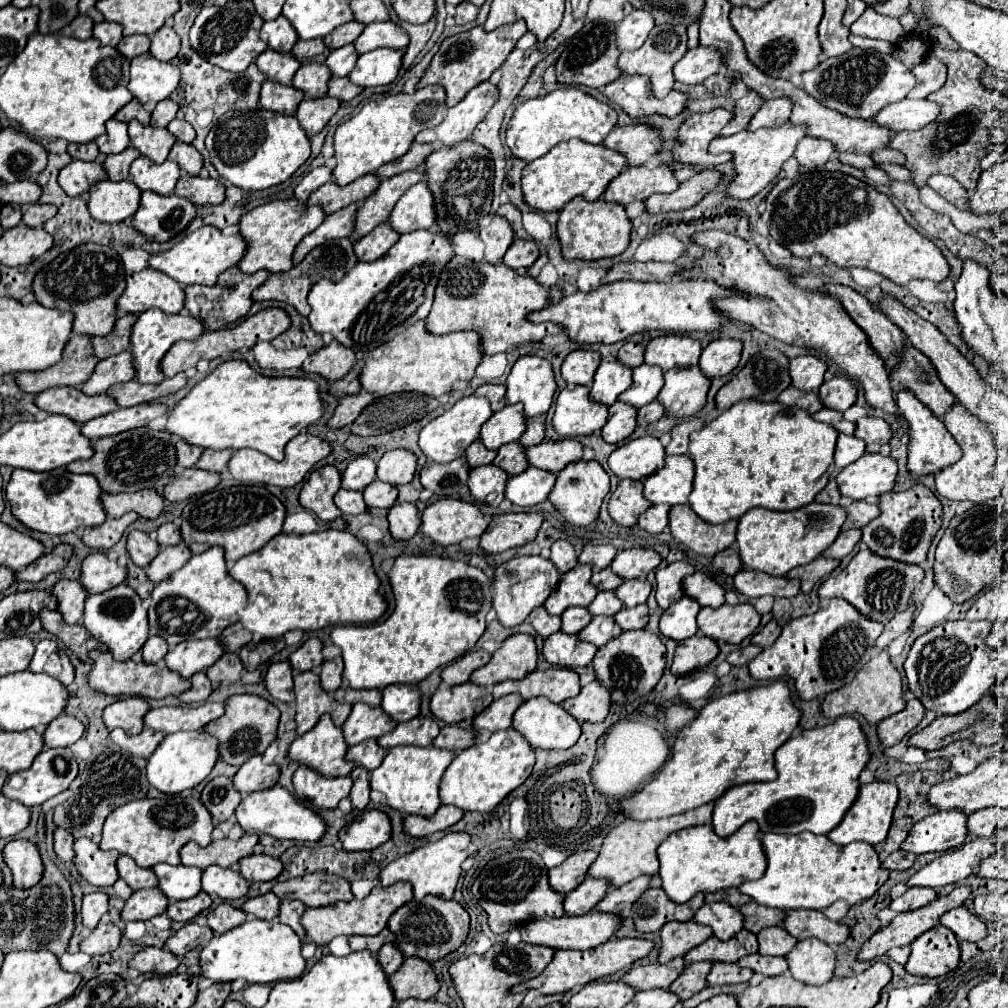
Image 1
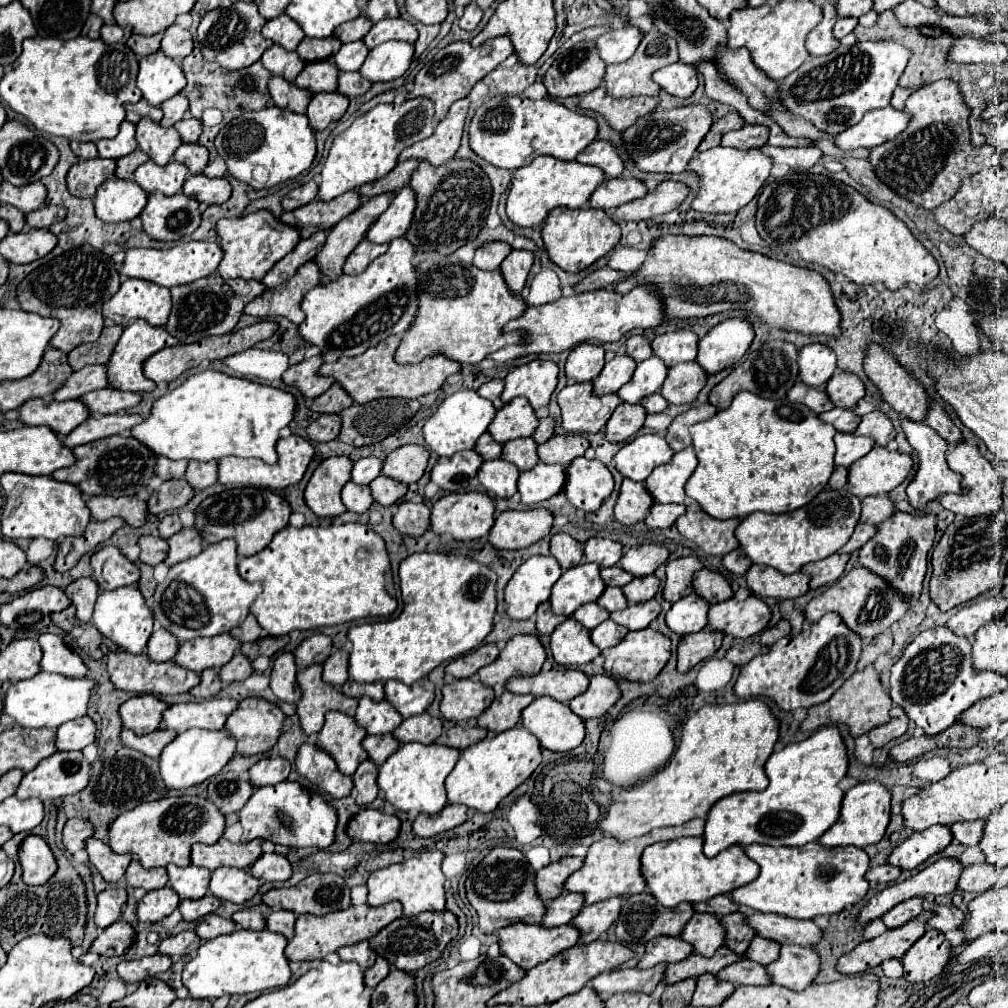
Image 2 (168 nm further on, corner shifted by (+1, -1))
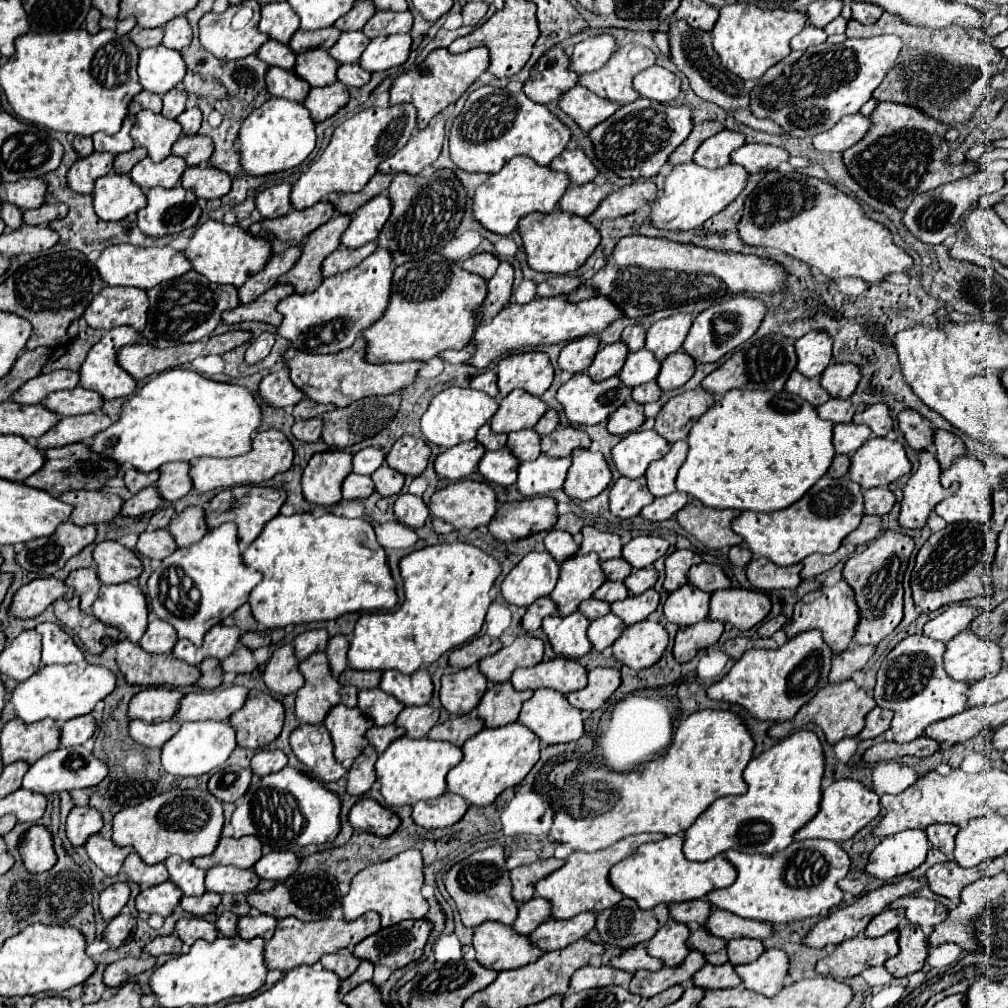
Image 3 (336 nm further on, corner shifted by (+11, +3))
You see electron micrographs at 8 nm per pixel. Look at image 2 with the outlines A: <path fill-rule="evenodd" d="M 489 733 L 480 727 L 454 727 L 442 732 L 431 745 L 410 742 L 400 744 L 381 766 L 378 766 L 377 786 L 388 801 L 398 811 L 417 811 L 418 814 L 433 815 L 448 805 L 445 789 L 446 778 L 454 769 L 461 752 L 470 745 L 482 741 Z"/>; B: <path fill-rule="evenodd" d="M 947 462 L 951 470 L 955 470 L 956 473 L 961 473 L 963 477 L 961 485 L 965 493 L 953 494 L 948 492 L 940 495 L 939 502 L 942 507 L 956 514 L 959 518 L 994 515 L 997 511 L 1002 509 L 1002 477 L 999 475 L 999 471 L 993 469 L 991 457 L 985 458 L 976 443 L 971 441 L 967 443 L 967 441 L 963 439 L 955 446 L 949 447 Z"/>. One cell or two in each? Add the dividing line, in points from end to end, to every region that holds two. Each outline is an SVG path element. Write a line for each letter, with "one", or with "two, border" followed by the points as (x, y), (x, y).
A: two, border (434, 743), (450, 746), (460, 752)
B: one

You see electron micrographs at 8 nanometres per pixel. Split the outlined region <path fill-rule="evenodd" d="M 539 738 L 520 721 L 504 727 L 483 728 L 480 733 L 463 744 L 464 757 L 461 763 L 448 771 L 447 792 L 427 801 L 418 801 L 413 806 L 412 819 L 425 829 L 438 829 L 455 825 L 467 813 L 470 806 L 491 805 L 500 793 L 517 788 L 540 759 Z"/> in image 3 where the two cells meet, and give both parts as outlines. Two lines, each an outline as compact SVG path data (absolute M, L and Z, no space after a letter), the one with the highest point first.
M520 721L504 727L483 728L463 744L461 763L447 773L447 790L464 797L470 806L489 806L500 793L518 787L539 761L541 747L535 733Z
M449 790L435 799L418 801L412 806L412 819L417 825L433 830L455 825L470 808L464 797L450 793Z

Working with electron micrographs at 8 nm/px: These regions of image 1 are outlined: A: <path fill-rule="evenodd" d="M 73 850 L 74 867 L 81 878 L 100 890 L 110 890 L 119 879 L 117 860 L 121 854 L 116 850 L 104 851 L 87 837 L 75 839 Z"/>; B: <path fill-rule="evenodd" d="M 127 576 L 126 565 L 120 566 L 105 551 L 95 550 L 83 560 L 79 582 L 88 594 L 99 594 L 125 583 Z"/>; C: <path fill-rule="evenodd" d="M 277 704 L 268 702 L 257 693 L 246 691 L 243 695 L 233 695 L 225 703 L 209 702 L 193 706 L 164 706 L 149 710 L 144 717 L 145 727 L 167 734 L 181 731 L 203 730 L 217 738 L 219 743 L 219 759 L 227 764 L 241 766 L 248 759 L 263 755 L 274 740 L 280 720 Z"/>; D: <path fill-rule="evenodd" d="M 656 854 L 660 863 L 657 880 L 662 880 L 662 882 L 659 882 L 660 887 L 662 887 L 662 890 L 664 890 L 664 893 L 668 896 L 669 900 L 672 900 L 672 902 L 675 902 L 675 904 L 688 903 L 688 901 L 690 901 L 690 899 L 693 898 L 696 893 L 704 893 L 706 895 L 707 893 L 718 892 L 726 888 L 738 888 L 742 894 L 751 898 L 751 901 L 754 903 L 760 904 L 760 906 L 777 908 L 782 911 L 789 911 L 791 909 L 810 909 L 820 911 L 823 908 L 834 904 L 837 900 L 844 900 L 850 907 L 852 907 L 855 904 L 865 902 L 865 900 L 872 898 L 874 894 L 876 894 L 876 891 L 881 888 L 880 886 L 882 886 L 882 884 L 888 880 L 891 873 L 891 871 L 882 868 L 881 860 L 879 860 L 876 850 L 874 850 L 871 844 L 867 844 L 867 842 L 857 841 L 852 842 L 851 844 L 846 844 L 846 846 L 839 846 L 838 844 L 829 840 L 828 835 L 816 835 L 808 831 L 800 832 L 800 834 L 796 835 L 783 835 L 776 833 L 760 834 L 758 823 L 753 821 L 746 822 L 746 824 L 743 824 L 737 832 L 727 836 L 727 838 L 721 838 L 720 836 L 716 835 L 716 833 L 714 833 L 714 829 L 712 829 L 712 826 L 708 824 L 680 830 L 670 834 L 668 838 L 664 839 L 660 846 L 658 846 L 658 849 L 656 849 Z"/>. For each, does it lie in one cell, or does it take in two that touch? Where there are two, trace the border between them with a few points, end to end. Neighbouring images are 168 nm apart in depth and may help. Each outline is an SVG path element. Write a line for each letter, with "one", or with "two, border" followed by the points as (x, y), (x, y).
A: one
B: one
C: two, border (225, 703), (223, 713), (218, 718), (212, 719), (203, 728)
D: two, border (760, 834), (758, 839), (766, 861), (764, 873), (757, 879), (742, 882), (737, 887)

